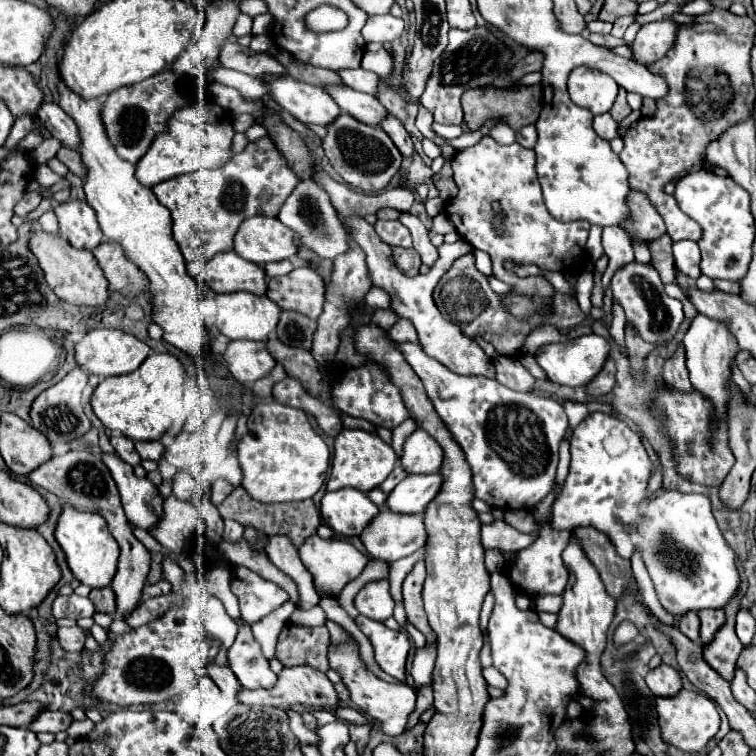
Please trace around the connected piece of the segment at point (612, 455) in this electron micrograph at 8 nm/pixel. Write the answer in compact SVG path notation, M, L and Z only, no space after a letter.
M591 413L575 427L571 439L571 467L553 505L553 527L569 529L569 525L591 525L609 537L623 559L631 559L631 553L639 549L657 589L657 597L671 615L683 615L705 607L725 607L727 599L739 589L739 571L735 551L725 543L713 519L709 499L705 495L687 495L667 489L659 489L653 499L645 499L651 467L651 459L641 439L629 429L629 425L605 413Z

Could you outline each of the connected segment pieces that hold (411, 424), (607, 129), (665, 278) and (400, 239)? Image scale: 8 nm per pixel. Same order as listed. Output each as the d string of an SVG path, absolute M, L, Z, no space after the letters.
M408 418L403 423L392 429L392 447L396 452L398 458L401 457L403 445L407 437L418 429L418 425L412 418Z
M609 113L595 115L595 117L593 117L593 129L595 129L595 133L597 133L599 137L607 139L607 141L611 141L611 139L619 137L617 127L619 127L619 125L615 123L615 119L613 119Z
M663 235L661 239L655 239L649 243L649 251L653 257L653 267L661 275L663 285L669 285L675 281L675 263L673 263L673 253L671 253L671 237Z
M377 219L375 231L377 231L377 235L385 243L389 243L393 247L411 247L411 235L409 235L407 227L401 225L399 221L383 221L383 219Z

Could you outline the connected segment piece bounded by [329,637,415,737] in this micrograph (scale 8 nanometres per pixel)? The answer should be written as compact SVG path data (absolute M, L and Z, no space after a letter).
M353 637L349 641L343 641L343 643L337 643L337 645L331 643L331 647L329 647L329 663L331 663L331 669L341 675L343 685L349 689L351 701L361 711L365 711L367 715L377 719L381 723L381 729L383 729L385 735L397 737L397 735L401 735L405 731L409 715L415 709L415 691L411 687L399 685L399 683L387 683L387 681L379 679L377 675L373 675L369 671L369 667L365 665L365 661L361 659L359 643Z

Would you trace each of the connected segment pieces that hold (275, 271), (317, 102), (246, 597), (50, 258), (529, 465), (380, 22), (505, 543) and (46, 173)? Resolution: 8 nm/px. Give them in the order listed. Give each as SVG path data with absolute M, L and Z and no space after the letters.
M279 261L279 263L267 263L265 265L265 271L269 277L275 277L275 275L285 275L289 273L291 269L295 269L295 265L291 261Z
M291 75L269 77L263 81L267 83L273 101L301 123L317 123L325 127L339 115L337 103L321 87L299 83L297 79L291 79Z
M230 565L229 570L231 591L239 597L241 617L247 623L259 621L261 617L289 601L288 593L285 593L279 585L265 581L251 569L243 565Z
M35 229L31 231L29 239L31 253L37 257L39 267L43 269L43 275L49 283L49 287L55 291L55 295L67 303L73 305L103 305L107 301L107 279L103 271L97 265L97 259L91 251L79 251L67 243L67 239Z
M397 343L405 361L423 381L429 401L445 427L459 443L473 473L473 495L483 499L489 507L499 509L533 509L553 487L559 463L559 443L567 429L567 415L559 401L535 393L519 393L489 377L465 377L451 373L445 365L429 357L419 343Z
M369 15L361 35L365 43L385 43L401 37L403 29L405 29L403 19L397 19L393 15Z
M495 519L481 527L481 543L485 549L499 549L503 555L529 547L537 537L515 531L507 521Z
M41 165L41 167L37 167L37 171L33 173L33 177L43 185L43 187L51 187L51 185L55 185L61 177L59 175L55 175L47 165Z

